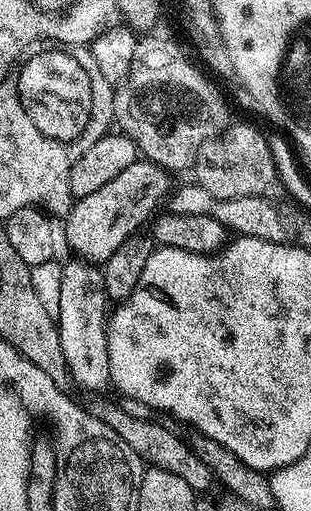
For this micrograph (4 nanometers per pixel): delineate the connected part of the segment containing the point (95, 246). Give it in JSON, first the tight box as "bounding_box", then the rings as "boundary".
{"bounding_box":[63,161,170,265],"boundary":[[[148,161],[127,165],[119,177],[107,181],[96,193],[76,200],[64,220],[63,239],[69,242],[76,258],[93,265],[104,265],[129,237],[137,234],[153,219],[161,198],[170,194],[169,175],[164,167]]]}

